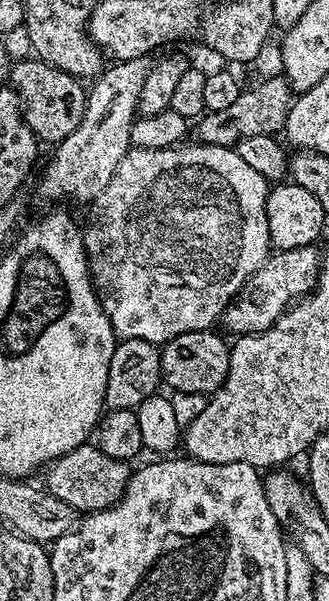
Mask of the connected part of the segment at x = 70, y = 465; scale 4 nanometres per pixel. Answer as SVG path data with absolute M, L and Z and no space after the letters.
M85 444L49 462L43 474L42 486L49 494L58 496L62 504L70 504L74 511L91 512L105 510L119 502L128 486L130 466L127 461L106 456L96 444Z

